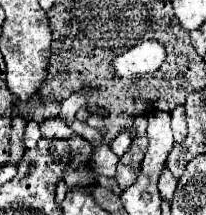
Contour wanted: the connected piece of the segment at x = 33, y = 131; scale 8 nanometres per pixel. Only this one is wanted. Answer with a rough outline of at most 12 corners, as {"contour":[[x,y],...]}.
{"contour":[[28,122],[24,132],[26,148],[36,146],[42,138],[38,124]]}

